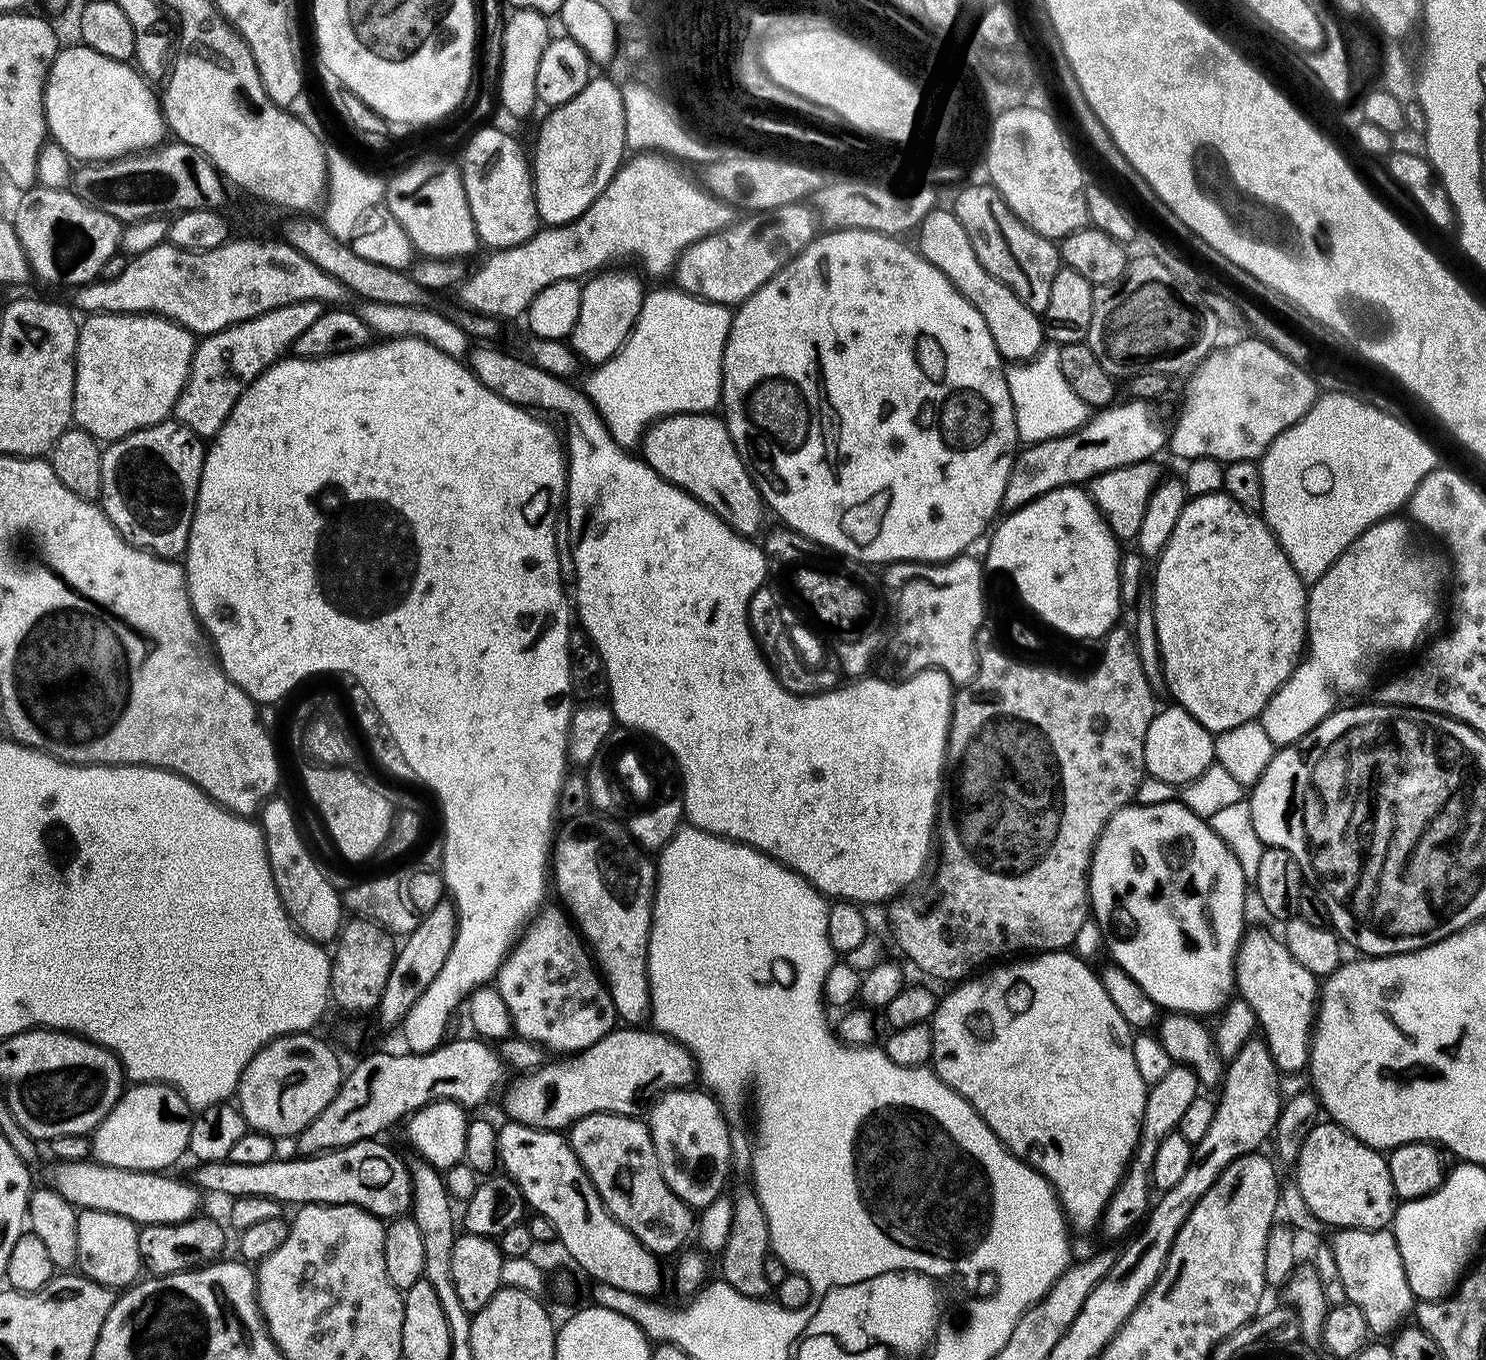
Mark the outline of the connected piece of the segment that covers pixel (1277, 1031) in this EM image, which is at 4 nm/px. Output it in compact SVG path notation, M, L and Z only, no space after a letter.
M1249 927L1240 940L1236 951L1236 983L1235 991L1239 999L1245 1000L1254 1010L1256 1023L1262 1033L1262 1039L1267 1044L1270 1058L1280 1074L1286 1072L1304 1072L1308 1066L1308 1055L1312 1049L1312 1034L1316 1022L1316 1009L1320 1003L1321 981L1306 966L1302 966L1290 954L1279 935L1271 936L1264 928Z

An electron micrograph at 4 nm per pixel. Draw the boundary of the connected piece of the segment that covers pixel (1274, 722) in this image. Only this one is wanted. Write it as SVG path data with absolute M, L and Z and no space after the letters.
M1389 518L1380 520L1376 524L1371 524L1361 536L1354 538L1354 542L1350 542L1350 546L1346 551L1332 563L1330 570L1326 570L1326 574L1322 574L1322 578L1318 578L1318 582L1314 582L1307 589L1308 627L1306 629L1306 655L1297 663L1295 670L1292 671L1287 682L1272 695L1270 702L1258 717L1259 724L1265 728L1270 742L1275 746L1294 744L1296 741L1301 740L1307 732L1314 730L1314 726L1321 724L1337 707L1338 701L1336 701L1336 695L1352 696L1355 692L1362 691L1375 678L1376 671L1379 670L1380 663L1383 660L1388 660L1391 656L1404 656L1407 652L1414 651L1416 647L1419 649L1425 643L1425 641L1423 642L1424 635L1431 630L1432 623L1439 618L1440 599L1444 596L1444 568L1440 565L1440 560L1434 553L1427 552L1416 541L1416 536L1412 533L1413 525L1407 519L1404 519L1405 521L1396 519L1400 518Z

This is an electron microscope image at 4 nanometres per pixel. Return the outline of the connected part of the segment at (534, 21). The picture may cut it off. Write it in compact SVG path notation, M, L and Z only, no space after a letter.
M529 8L515 9L506 19L503 32L503 68L500 71L500 81L497 84L498 100L502 108L516 118L522 118L528 115L535 107L537 107L537 87L535 79L537 78L537 70L539 59L549 40L552 37L552 30L548 26L549 20L543 13L532 11Z

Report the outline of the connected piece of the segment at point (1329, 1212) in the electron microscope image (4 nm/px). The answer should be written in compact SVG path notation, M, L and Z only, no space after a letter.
M1317 1122L1313 1125L1294 1163L1294 1175L1309 1210L1321 1225L1329 1224L1332 1230L1387 1229L1395 1217L1398 1197L1394 1182L1390 1182L1387 1155L1366 1146L1339 1124Z

